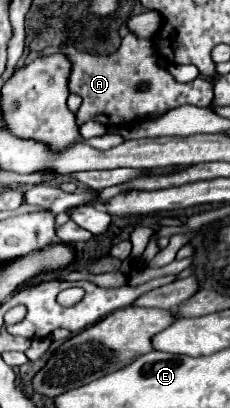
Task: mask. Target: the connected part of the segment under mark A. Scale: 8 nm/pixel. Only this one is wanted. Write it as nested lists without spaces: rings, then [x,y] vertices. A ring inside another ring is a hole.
[[[126,34],[122,38],[122,46],[112,56],[90,56],[72,46],[48,46],[38,52],[38,56],[48,56],[48,52],[64,52],[68,60],[72,60],[72,76],[70,76],[70,92],[82,98],[82,106],[76,114],[76,122],[82,124],[86,120],[96,120],[104,126],[116,128],[130,124],[132,120],[140,120],[146,114],[162,114],[170,108],[178,108],[184,104],[192,106],[208,106],[212,102],[212,82],[198,76],[192,82],[176,82],[168,70],[160,70],[156,64],[156,46],[150,38],[140,38],[136,34]],[[140,82],[148,82],[148,90],[138,92],[136,86]]]

